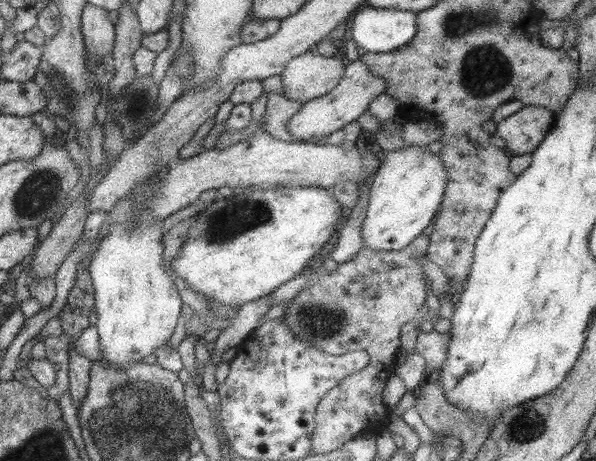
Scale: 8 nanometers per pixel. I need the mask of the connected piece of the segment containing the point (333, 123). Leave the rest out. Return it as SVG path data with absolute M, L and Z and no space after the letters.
M359 60L347 63L337 86L323 96L302 102L299 110L287 121L287 132L295 141L323 139L345 124L356 121L367 110L369 101L385 92L384 81L368 72L367 66Z

